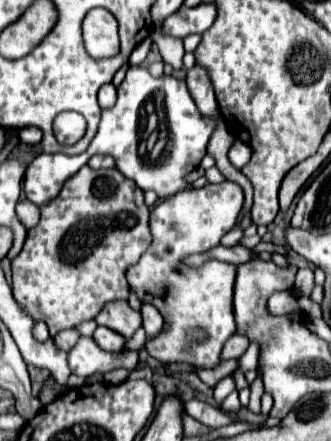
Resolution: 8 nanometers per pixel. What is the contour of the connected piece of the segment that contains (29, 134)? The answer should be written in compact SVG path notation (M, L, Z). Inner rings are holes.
M35 126L23 128L23 130L19 130L19 140L25 144L39 144L41 142L41 130Z

